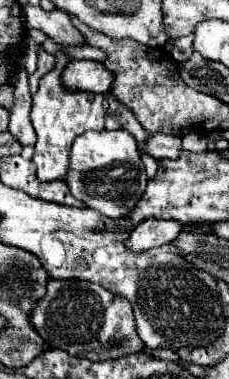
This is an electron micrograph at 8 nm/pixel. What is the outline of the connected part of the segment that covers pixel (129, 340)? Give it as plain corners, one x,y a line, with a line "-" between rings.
49,280
47,296
33,308
33,326
51,348
65,350
87,360
109,360
141,352
143,344
135,332
133,310
125,298
113,296
103,286
81,280

